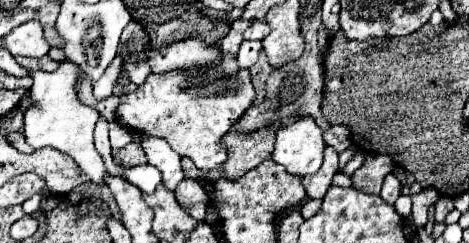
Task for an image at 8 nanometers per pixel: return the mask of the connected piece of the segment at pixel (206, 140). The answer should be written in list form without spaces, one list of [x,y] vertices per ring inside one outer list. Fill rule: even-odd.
[[[221,54],[219,62],[211,66],[171,70],[163,74],[151,72],[141,86],[119,96],[117,120],[129,130],[167,140],[179,156],[191,158],[201,174],[209,174],[211,170],[221,170],[227,162],[227,148],[221,140],[255,98],[257,92],[251,84],[249,70],[239,68],[235,56]]]

